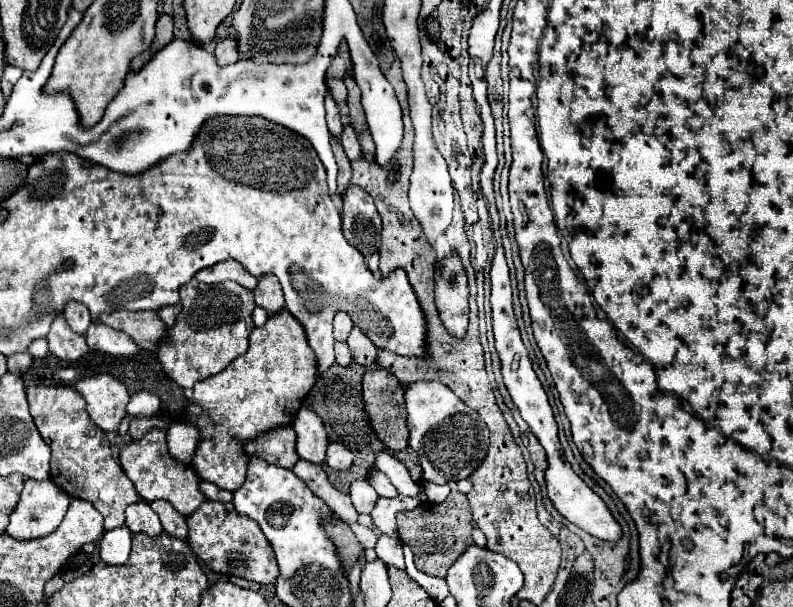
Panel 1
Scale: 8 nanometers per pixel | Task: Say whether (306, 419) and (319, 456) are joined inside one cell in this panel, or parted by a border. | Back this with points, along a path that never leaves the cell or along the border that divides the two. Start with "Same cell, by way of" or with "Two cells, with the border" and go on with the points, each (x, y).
Same cell, by way of (320, 435)

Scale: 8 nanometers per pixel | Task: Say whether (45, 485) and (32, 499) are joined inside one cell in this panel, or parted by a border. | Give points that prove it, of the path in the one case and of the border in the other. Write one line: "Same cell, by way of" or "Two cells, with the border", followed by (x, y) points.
Same cell, by way of (40, 494)

